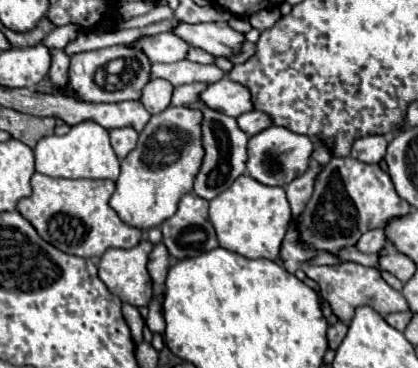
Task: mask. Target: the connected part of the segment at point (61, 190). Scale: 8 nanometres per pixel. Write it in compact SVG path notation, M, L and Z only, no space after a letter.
M35 173L31 177L31 187L31 197L21 199L17 211L47 243L63 253L99 259L111 247L131 249L141 241L141 229L123 223L109 207L109 197L115 191L115 181L111 179L53 179Z

